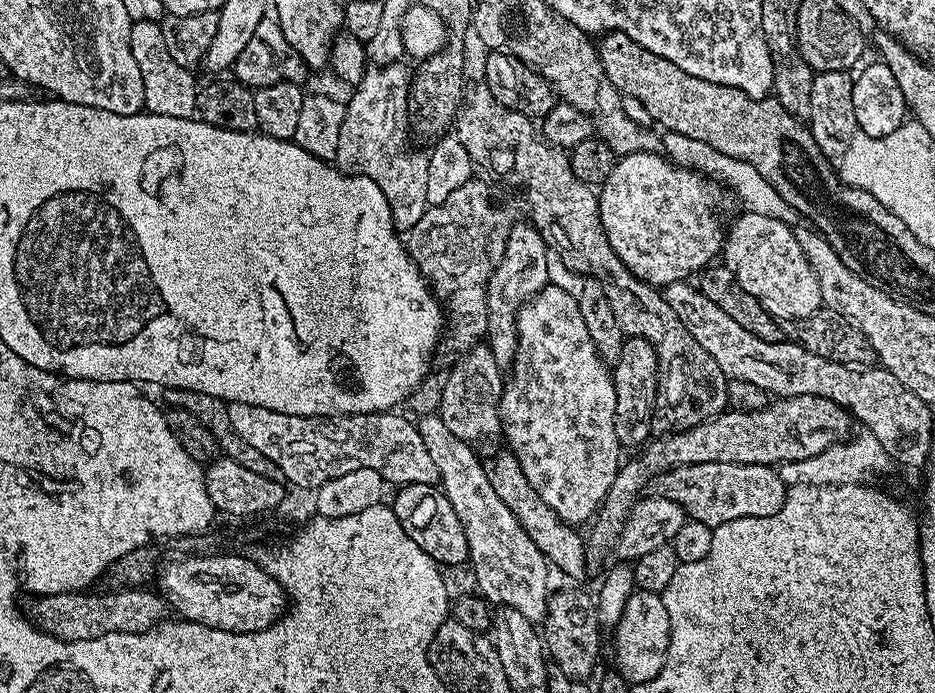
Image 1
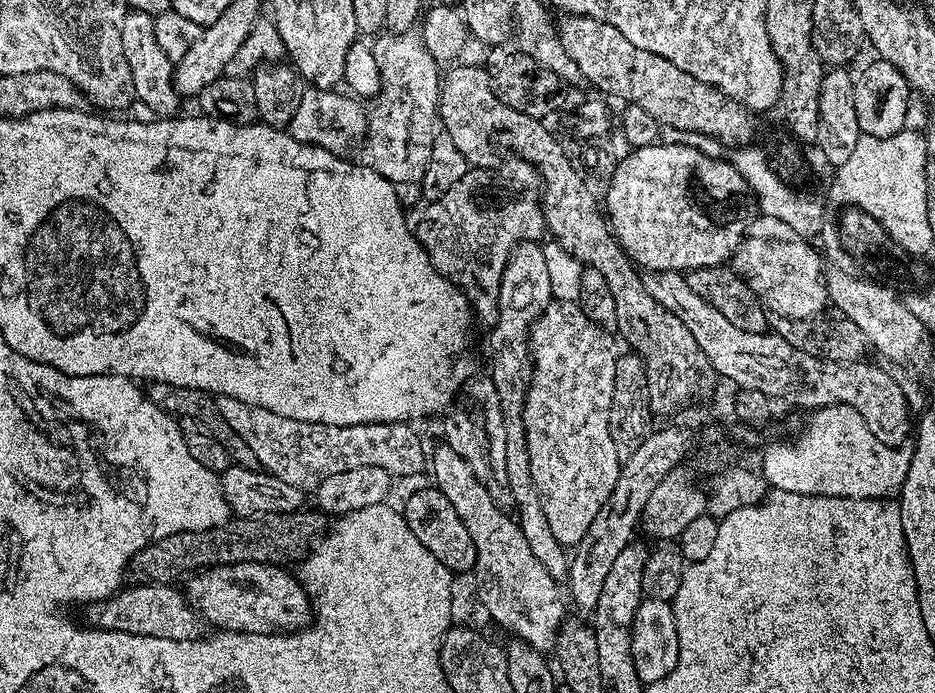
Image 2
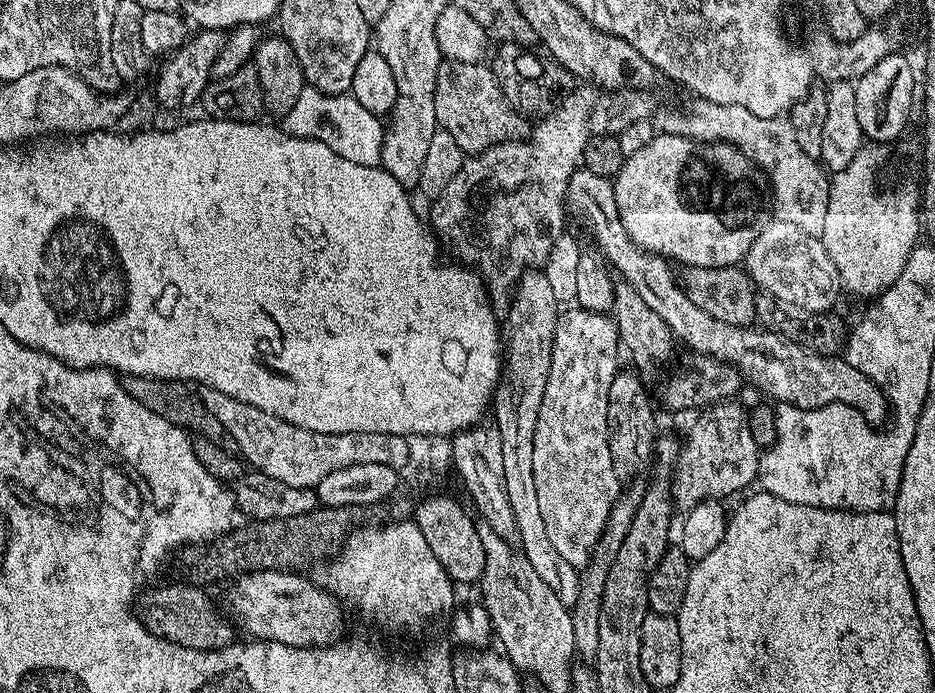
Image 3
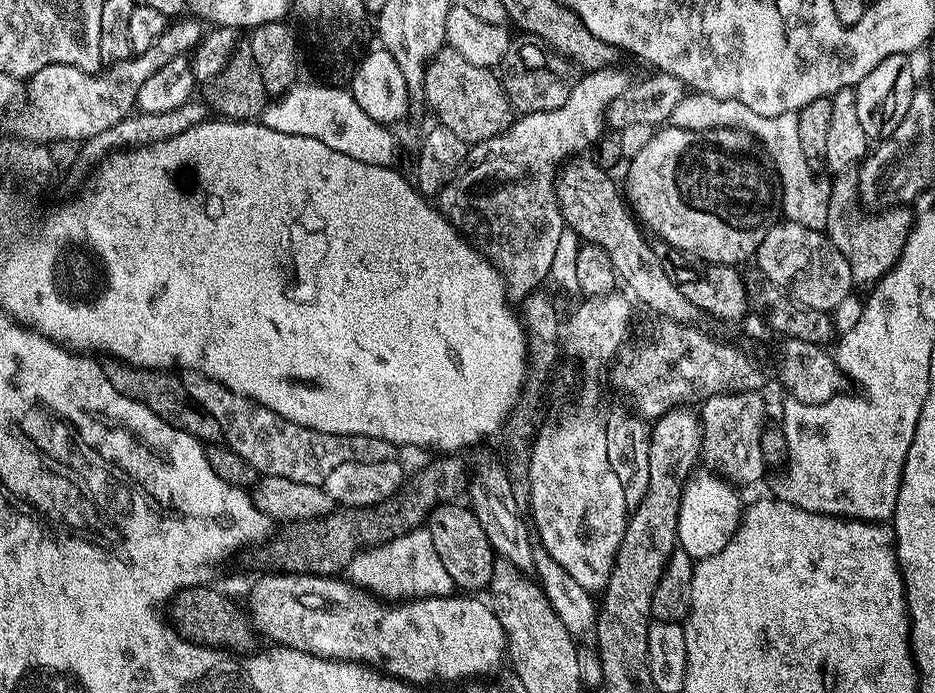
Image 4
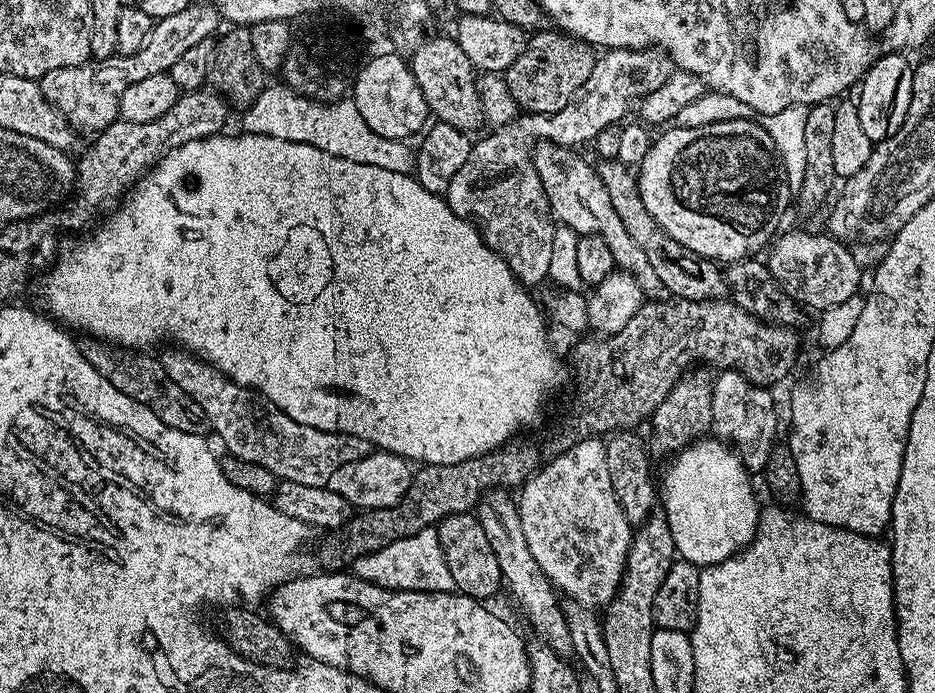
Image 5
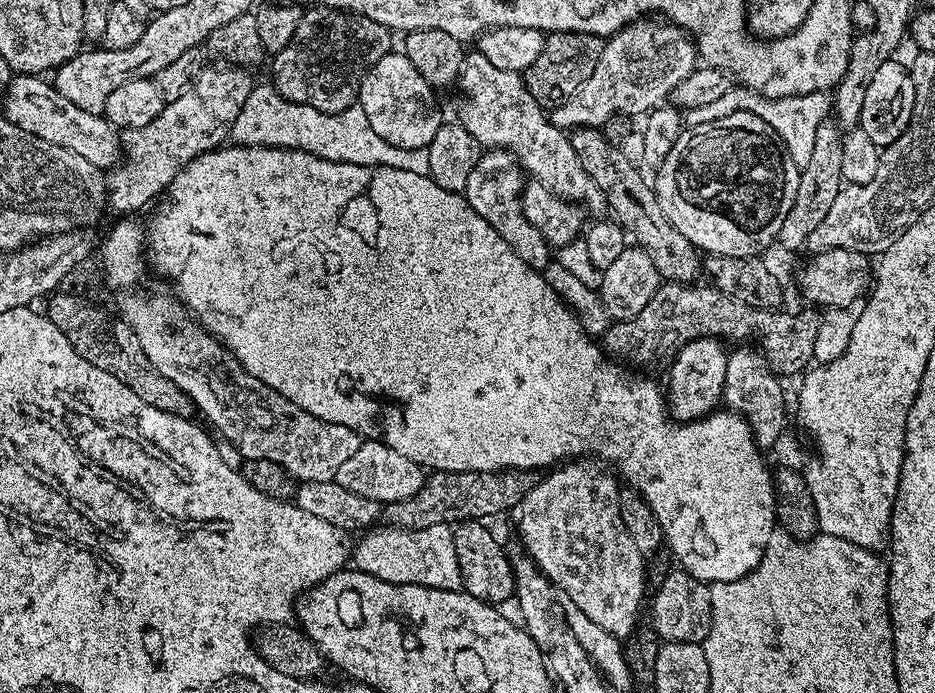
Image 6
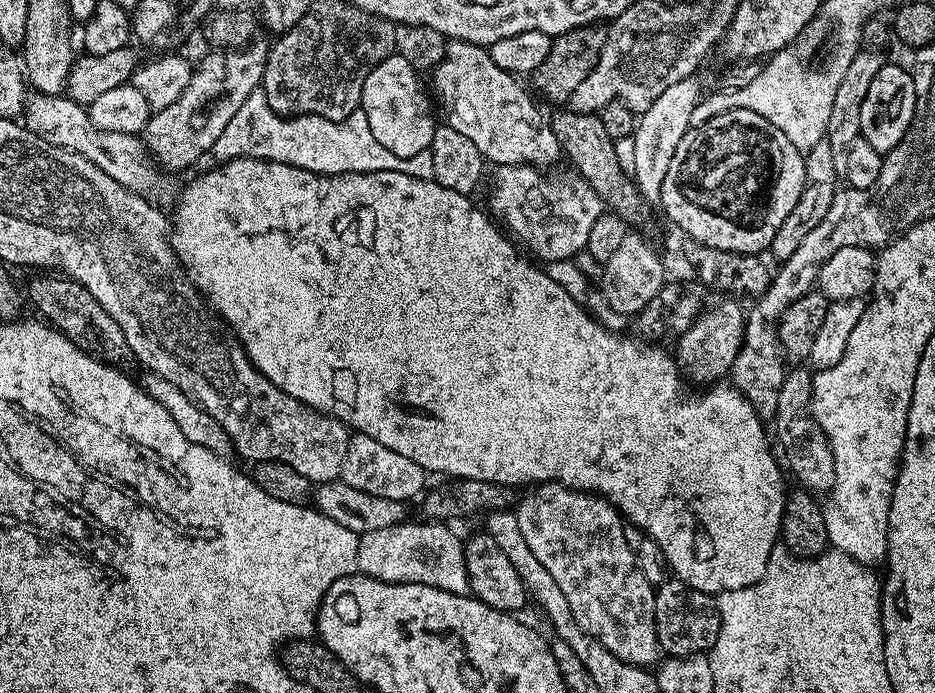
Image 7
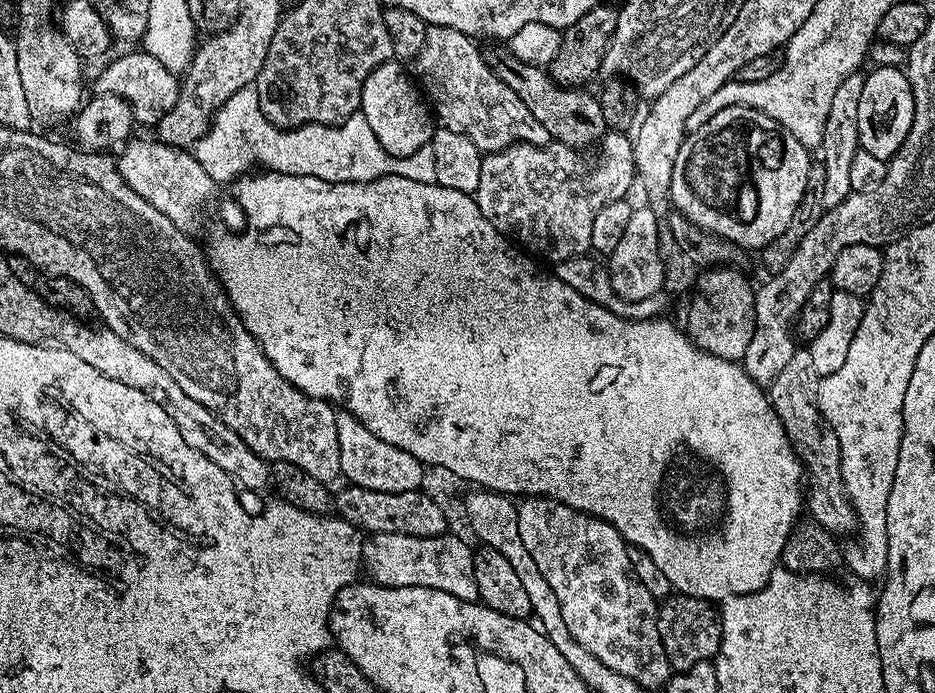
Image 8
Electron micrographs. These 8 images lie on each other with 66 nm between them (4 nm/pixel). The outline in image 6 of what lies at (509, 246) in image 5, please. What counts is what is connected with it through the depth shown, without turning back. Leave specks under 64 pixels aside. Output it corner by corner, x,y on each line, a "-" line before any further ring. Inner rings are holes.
641,18
627,24
622,31
604,40
604,49
598,58
598,66
594,66
594,74
562,102
562,106
551,109
550,121
563,130
577,128
600,128
607,120
617,114
629,118
643,117
653,108
661,107
671,97
673,89
693,72
698,64
698,53
693,41
683,29
675,24
661,22
656,18
-
488,150
481,155
480,160
465,178
462,195
469,207
498,232
522,262
535,270
543,270
550,263
550,246
544,241
540,231
530,226
530,222
524,217
520,197
525,183
520,165
509,152

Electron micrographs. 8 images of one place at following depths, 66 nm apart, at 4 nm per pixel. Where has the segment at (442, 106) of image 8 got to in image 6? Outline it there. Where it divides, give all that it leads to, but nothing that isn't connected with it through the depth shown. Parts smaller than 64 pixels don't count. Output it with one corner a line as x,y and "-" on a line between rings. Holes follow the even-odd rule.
478,50
467,53
458,75
462,96
459,123
486,150
509,152
521,169
556,197
581,202
592,190
592,179
582,170
574,153
571,137
552,124
547,113
525,90
523,77
512,71
500,70
487,62

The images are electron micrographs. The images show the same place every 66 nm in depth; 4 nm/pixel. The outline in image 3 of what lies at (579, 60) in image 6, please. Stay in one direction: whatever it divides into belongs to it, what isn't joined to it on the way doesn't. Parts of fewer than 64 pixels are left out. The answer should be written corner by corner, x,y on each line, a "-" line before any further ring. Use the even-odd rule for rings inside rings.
501,43
497,48
500,49
496,57
490,60
491,70
510,106
524,117
546,117
558,110
558,106
562,106
564,99
572,93
574,77
555,60
543,55
535,56
532,50
518,44

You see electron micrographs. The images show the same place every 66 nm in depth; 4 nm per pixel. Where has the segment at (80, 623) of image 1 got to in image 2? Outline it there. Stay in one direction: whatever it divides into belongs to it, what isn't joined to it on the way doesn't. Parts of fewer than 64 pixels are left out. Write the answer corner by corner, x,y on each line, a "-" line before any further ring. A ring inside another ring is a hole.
135,584
124,586
112,596
90,603
83,609
87,627
99,628
102,632
125,632
135,636
149,636
150,638
170,638
171,640
198,640
205,635
206,624
201,620
200,613
193,608
187,595
180,592
172,584

